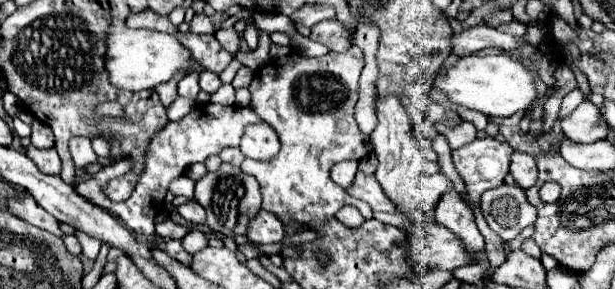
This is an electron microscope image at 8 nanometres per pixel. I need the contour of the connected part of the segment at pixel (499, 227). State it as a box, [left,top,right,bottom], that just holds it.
[481,183,537,243]

